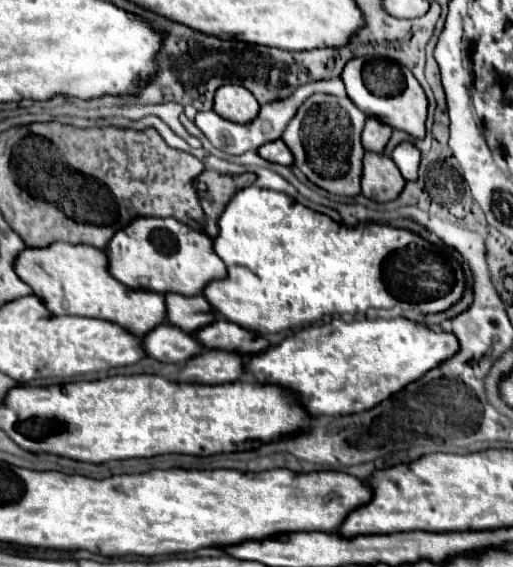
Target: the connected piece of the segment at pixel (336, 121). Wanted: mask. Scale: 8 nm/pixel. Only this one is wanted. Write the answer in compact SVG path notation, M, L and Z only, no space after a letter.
M327 93L311 95L289 121L283 141L295 155L295 165L307 175L307 179L331 193L355 197L361 193L361 131L365 125L365 115L355 107L353 101L331 97Z

